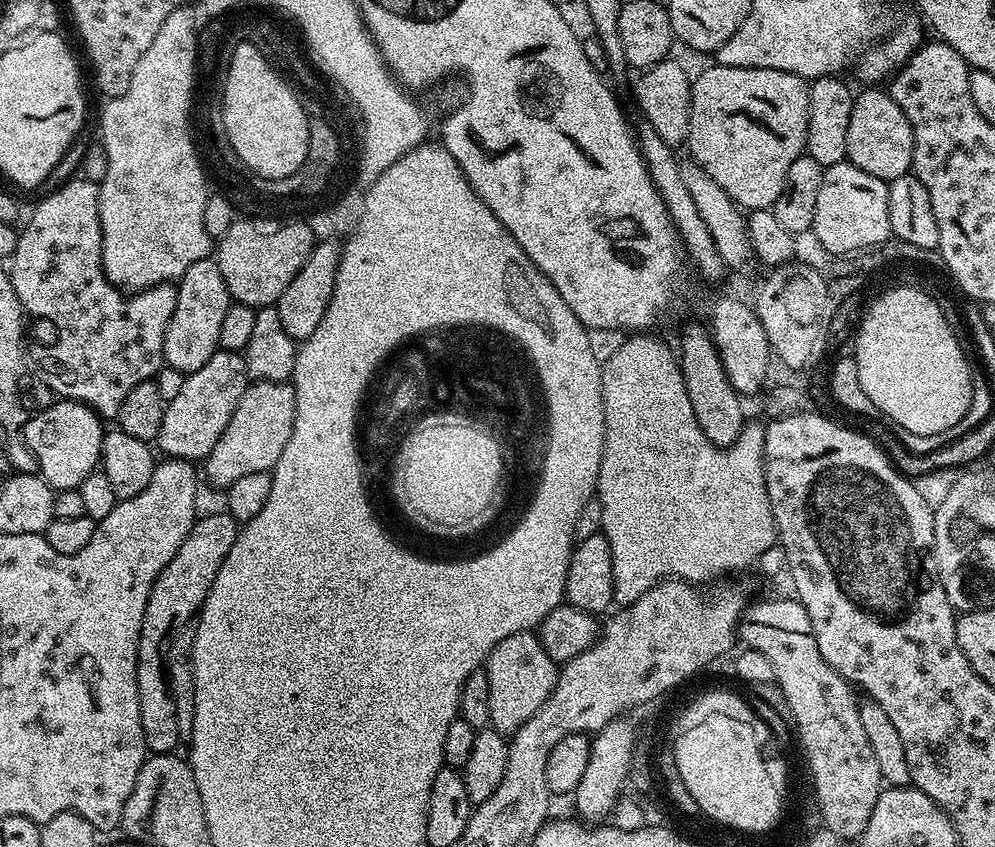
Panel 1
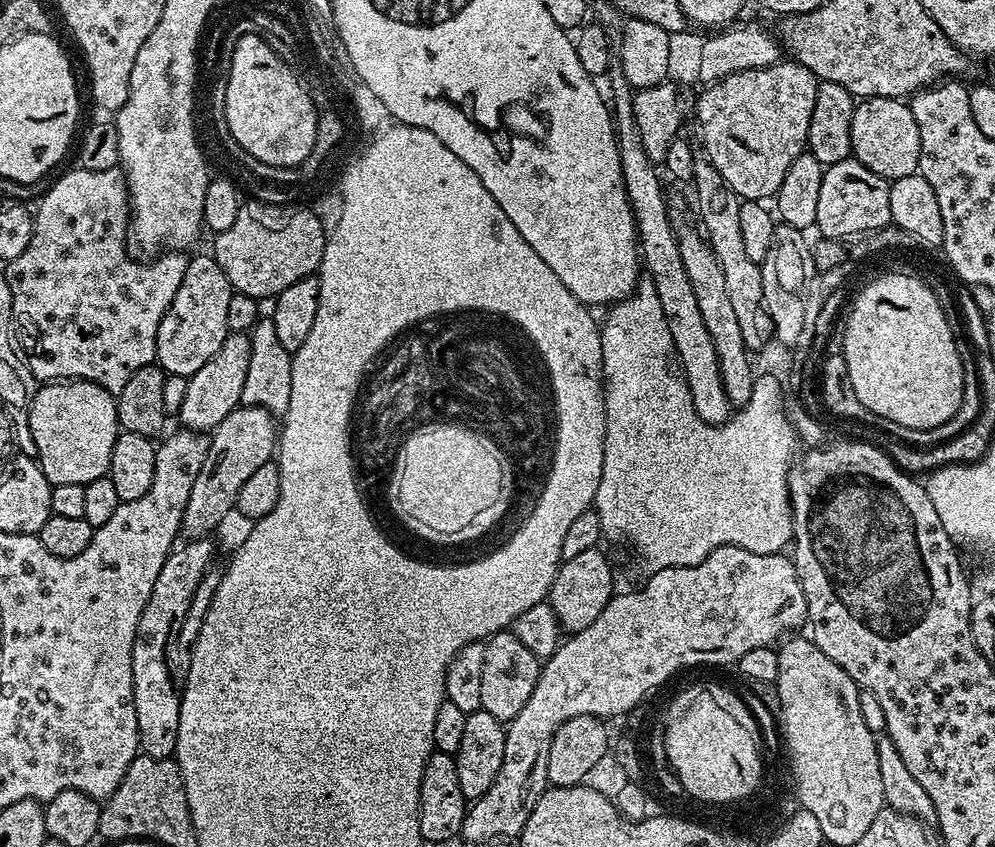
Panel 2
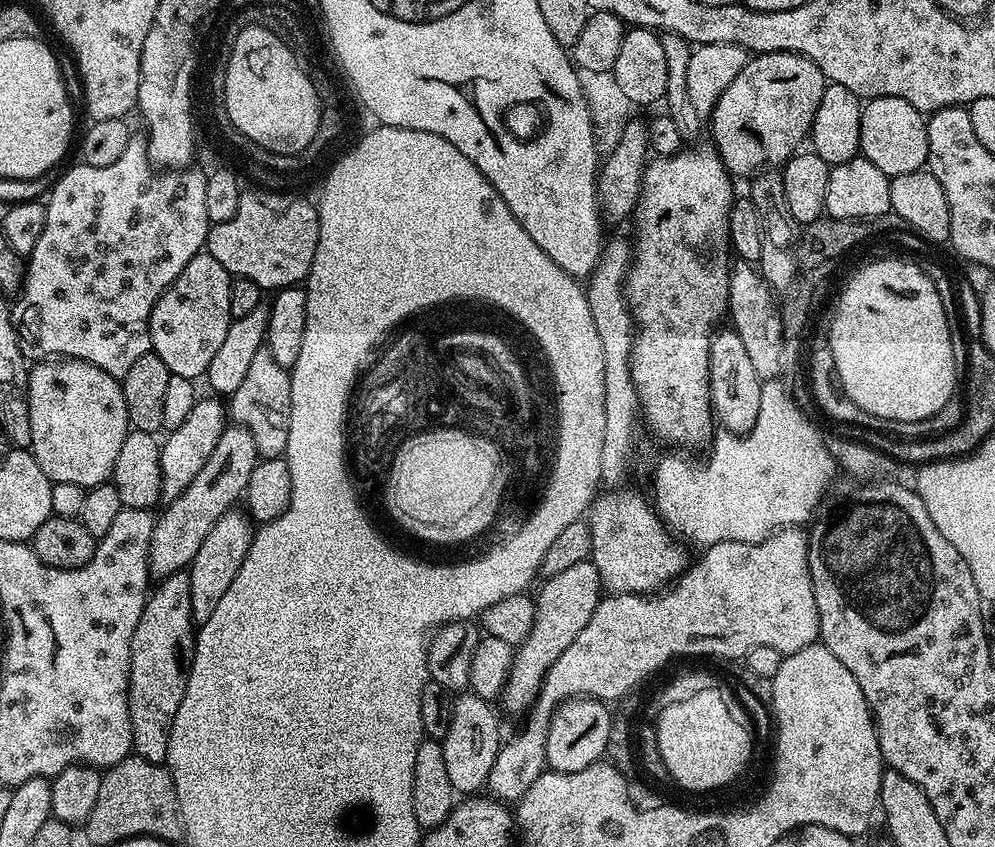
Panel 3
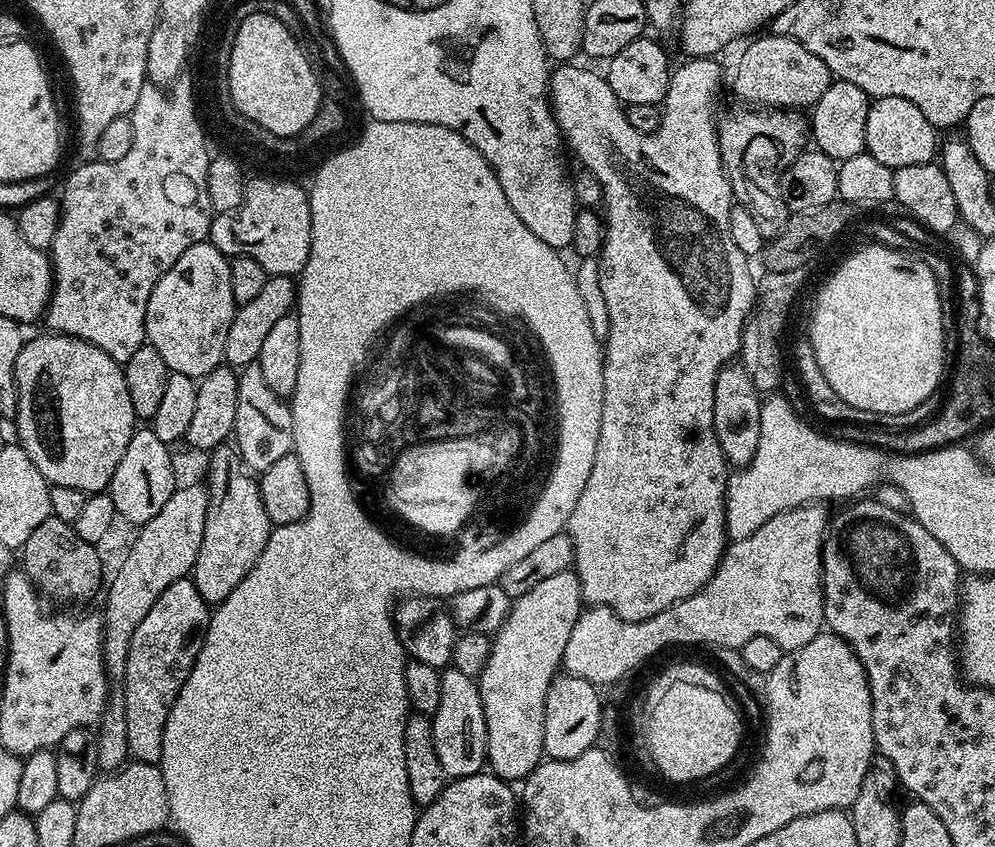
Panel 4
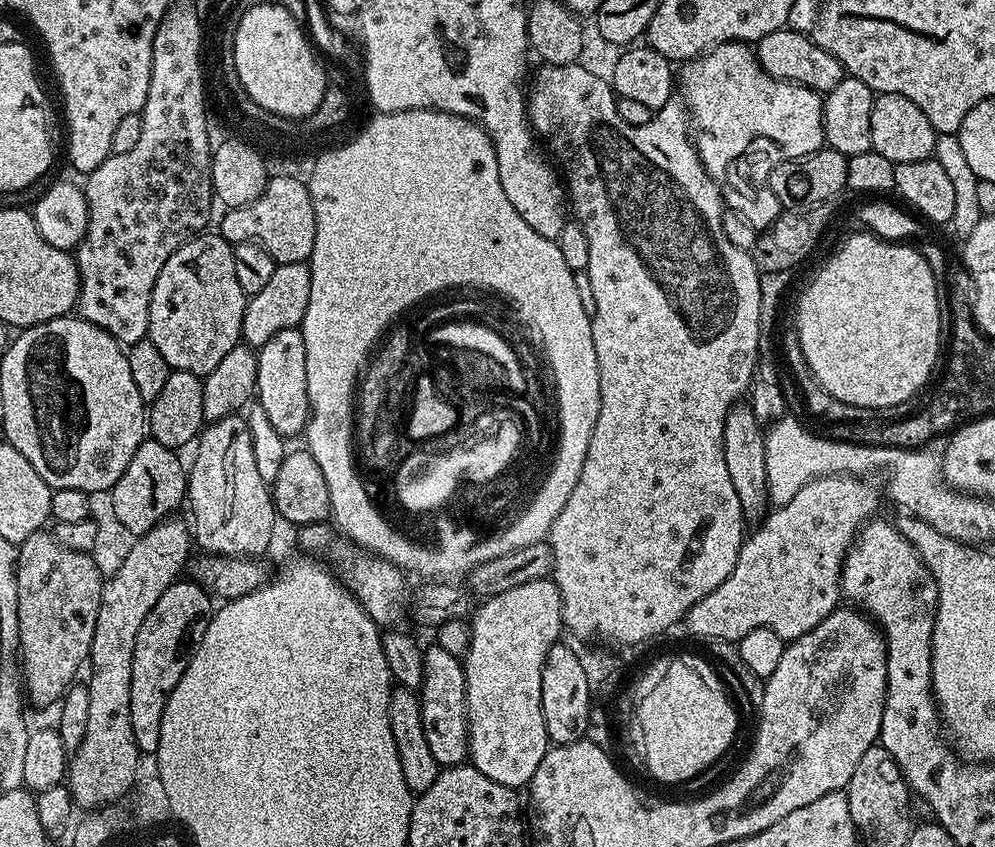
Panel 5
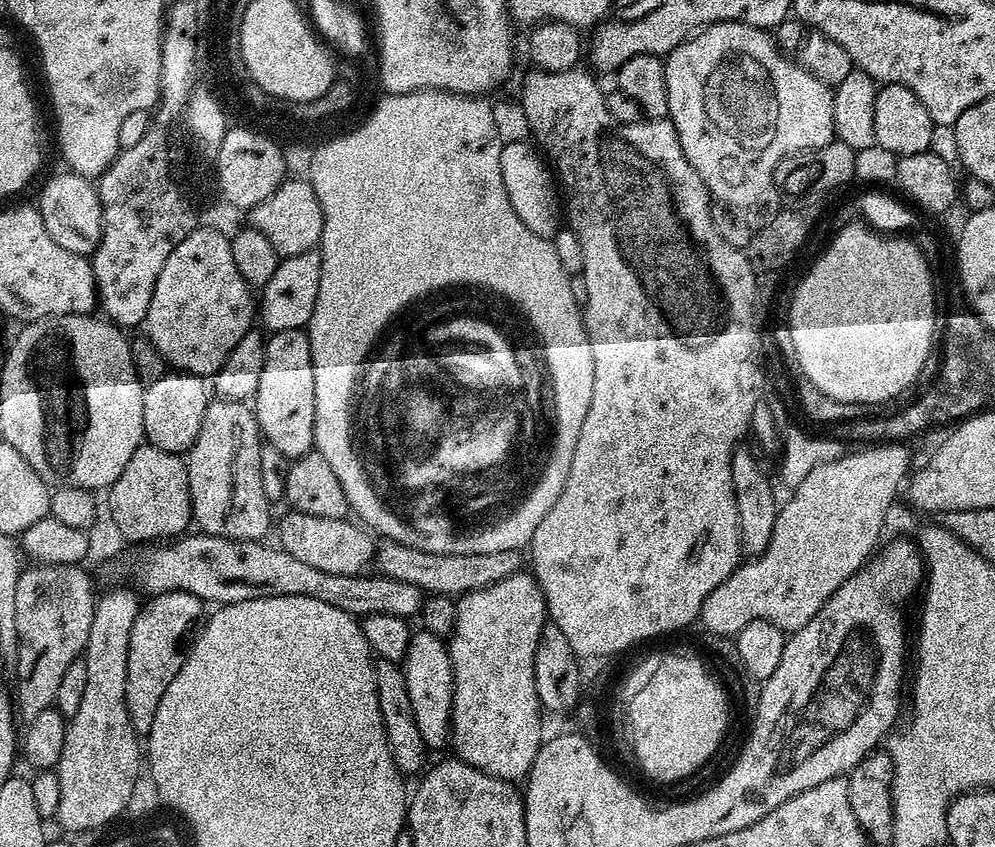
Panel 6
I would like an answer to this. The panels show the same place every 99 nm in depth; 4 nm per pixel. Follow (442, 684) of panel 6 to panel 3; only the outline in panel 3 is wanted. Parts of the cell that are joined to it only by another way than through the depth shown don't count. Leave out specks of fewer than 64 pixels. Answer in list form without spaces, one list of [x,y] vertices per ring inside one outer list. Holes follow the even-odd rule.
[[[471,690],[455,697],[450,730],[446,730],[442,743],[450,786],[454,786],[458,794],[479,793],[487,785],[490,770],[494,770],[494,758],[498,758],[502,736],[500,740],[500,720],[492,707],[489,701],[475,696]]]

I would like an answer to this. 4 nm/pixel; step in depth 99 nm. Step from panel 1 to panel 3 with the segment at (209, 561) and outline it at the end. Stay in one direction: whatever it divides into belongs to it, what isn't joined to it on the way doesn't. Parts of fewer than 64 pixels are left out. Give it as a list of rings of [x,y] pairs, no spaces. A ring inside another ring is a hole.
[[[187,571],[165,576],[151,589],[134,630],[128,667],[128,713],[132,727],[132,752],[148,762],[163,765],[168,758],[174,714],[186,694],[188,667],[196,650],[196,632],[190,610]]]

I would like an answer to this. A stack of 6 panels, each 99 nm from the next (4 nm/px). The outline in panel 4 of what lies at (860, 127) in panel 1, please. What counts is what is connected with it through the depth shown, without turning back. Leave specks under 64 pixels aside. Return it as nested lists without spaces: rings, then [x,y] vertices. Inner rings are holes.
[[[877,96],[869,103],[866,114],[866,150],[882,166],[893,170],[902,166],[918,166],[931,164],[938,156],[938,143],[936,144],[938,129],[931,124],[918,110],[914,102],[906,98],[890,98]]]

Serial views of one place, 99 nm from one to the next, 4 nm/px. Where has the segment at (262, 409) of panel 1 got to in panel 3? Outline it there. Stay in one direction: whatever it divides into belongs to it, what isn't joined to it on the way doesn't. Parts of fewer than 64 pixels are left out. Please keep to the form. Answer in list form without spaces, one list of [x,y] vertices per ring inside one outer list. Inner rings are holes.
[[[239,426],[225,427],[222,438],[218,438],[218,446],[214,446],[210,458],[206,458],[206,466],[198,470],[194,482],[190,482],[178,498],[167,501],[168,509],[156,519],[148,551],[148,570],[153,577],[173,576],[187,569],[194,554],[202,550],[202,542],[206,542],[206,534],[210,534],[214,522],[237,507],[246,482],[250,482],[250,470],[254,470],[256,463],[258,453],[248,431]]]

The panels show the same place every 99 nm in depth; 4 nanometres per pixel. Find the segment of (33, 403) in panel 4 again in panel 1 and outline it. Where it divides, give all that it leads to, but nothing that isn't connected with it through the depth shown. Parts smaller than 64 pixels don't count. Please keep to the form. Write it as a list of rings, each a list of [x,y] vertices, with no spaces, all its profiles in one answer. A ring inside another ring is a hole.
[[[60,398],[29,416],[22,429],[22,439],[36,455],[39,475],[51,488],[79,488],[91,472],[97,471],[106,431],[104,424],[102,417],[90,406]]]

